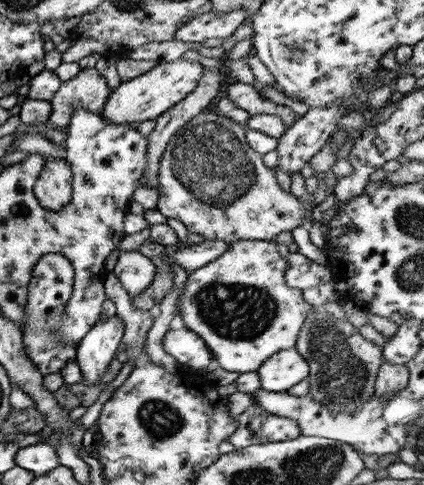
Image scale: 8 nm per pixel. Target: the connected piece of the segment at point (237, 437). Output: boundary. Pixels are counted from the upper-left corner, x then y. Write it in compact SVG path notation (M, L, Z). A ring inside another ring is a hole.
M255 403L238 416L239 424L228 441L236 449L252 444L281 442L301 435L300 425L289 418L269 414Z

